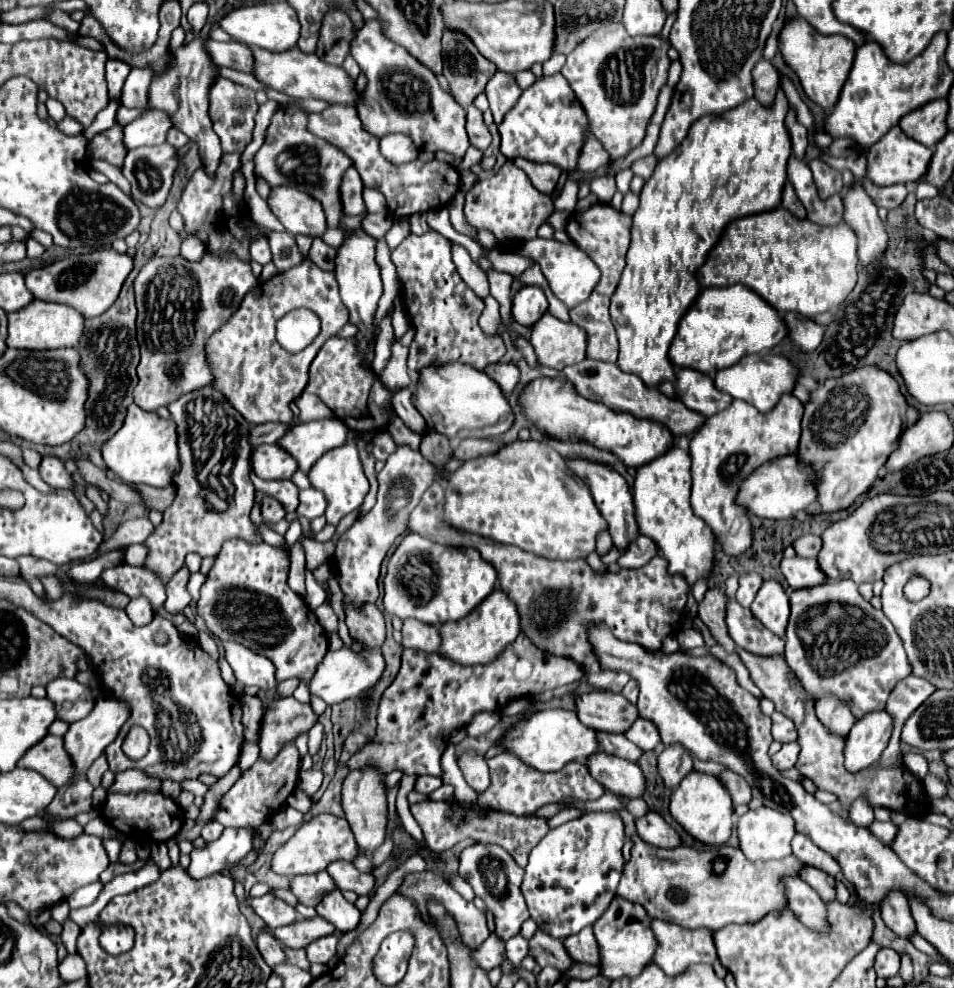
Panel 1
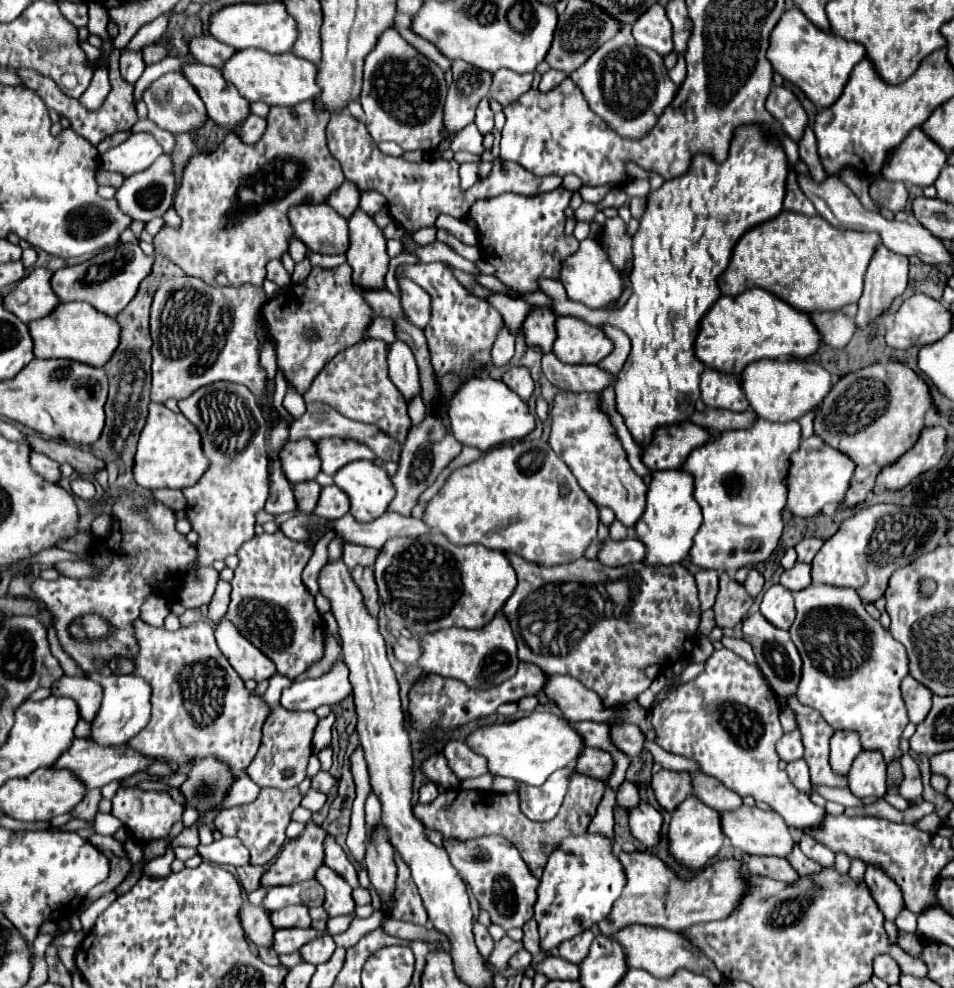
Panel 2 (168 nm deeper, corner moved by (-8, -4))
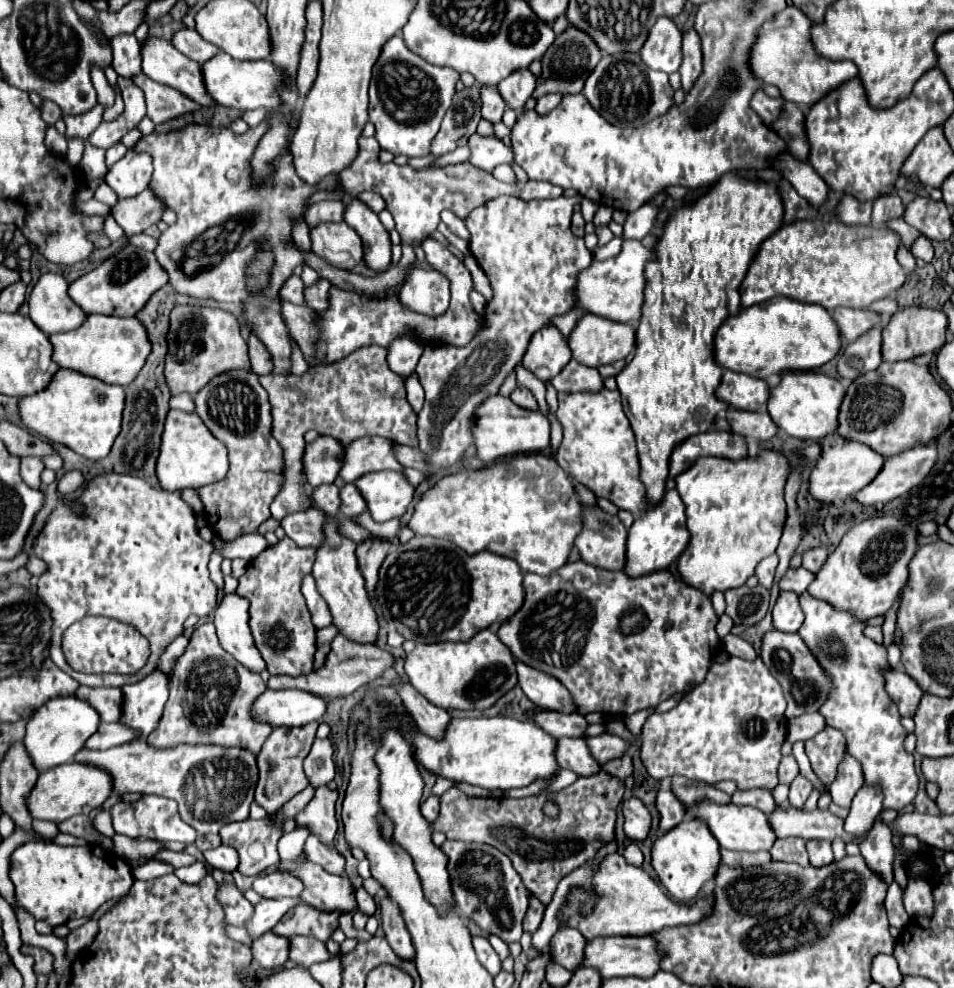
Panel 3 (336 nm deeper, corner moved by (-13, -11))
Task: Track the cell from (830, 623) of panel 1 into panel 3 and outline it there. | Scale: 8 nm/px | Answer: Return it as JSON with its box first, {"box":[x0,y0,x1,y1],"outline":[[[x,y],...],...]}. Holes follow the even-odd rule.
{"box":[799,593,917,811],"outline":[[[801,593],[801,609],[805,621],[799,635],[835,681],[835,689],[819,713],[829,727],[835,727],[845,735],[847,753],[861,763],[865,783],[877,783],[881,787],[883,809],[901,811],[915,799],[917,773],[913,755],[903,749],[907,731],[899,723],[901,715],[883,689],[881,669],[889,669],[887,649],[863,635],[865,623],[861,619],[855,619],[849,613],[839,613],[825,601],[809,597],[809,593]]]}

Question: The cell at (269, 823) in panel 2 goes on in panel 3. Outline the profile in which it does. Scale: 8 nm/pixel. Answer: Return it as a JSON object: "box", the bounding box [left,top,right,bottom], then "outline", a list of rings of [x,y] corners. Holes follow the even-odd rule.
{"box":[219,815,283,877],"outline":[[[273,815],[263,821],[247,819],[239,823],[225,825],[219,831],[221,843],[233,847],[239,853],[239,871],[243,875],[255,877],[279,863],[277,841],[283,835],[281,825],[273,823]]]}

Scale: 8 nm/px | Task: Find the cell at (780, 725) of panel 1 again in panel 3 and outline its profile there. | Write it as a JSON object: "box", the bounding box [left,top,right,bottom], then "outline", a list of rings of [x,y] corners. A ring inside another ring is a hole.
{"box":[779,755,799,785],"outline":[[[793,755],[789,757],[783,757],[781,759],[781,765],[779,765],[779,783],[785,783],[785,785],[791,785],[791,781],[799,775],[799,765],[795,761]]]}

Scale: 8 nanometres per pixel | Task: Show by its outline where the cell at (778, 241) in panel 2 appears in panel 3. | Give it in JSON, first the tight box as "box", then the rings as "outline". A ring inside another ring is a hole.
{"box":[741,219,907,311],"outline":[[[809,219],[783,225],[775,231],[759,249],[745,281],[741,283],[741,305],[751,307],[763,301],[769,301],[777,295],[801,301],[823,305],[833,311],[837,307],[855,307],[865,309],[873,301],[893,295],[907,279],[903,267],[897,261],[899,237],[889,227],[869,227],[869,225],[845,225],[841,221],[827,219]]]}

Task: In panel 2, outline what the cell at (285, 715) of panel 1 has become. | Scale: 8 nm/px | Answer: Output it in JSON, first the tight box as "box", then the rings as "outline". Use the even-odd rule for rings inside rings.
{"box":[246,706,318,790],"outline":[[[284,706],[272,708],[270,716],[262,726],[262,744],[258,754],[254,756],[252,764],[246,768],[246,774],[260,786],[260,788],[278,788],[288,790],[298,786],[306,778],[306,764],[312,754],[312,736],[318,724],[318,716],[314,712],[296,712],[286,710]],[[284,772],[292,772],[286,776]]]}

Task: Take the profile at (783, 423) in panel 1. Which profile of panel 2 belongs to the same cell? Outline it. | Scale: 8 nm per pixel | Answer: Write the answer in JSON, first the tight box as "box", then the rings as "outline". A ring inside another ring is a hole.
{"box":[682,416,802,570],"outline":[[[758,416],[750,428],[726,430],[718,440],[706,442],[690,454],[682,470],[694,474],[694,498],[704,514],[704,522],[694,536],[694,550],[690,550],[690,560],[694,564],[712,570],[738,570],[746,564],[764,562],[774,552],[784,528],[782,510],[786,504],[788,458],[794,450],[798,450],[800,442],[802,430],[796,420],[776,424],[764,422],[764,418]]]}

